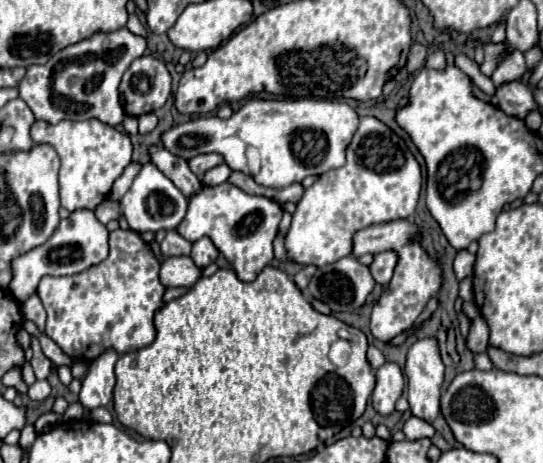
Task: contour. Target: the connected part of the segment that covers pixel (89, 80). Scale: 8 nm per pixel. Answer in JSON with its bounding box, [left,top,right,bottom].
[20,27,146,125]

